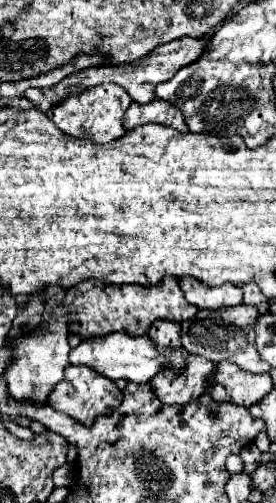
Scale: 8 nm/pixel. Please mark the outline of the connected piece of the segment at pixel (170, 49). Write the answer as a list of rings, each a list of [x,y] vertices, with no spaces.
[[[209,34],[203,36],[203,38],[191,38],[191,36],[183,36],[181,40],[173,40],[169,44],[163,44],[163,46],[157,46],[153,52],[149,52],[149,56],[143,56],[141,60],[137,60],[135,64],[119,64],[119,66],[93,66],[93,68],[85,68],[83,72],[79,74],[73,74],[73,76],[67,76],[63,82],[55,84],[51,90],[53,90],[53,96],[55,96],[55,102],[61,102],[65,100],[67,96],[73,96],[73,94],[81,94],[85,88],[93,88],[101,82],[115,82],[115,84],[123,84],[123,88],[129,92],[129,96],[135,100],[135,102],[141,102],[141,104],[147,104],[149,100],[153,100],[153,92],[155,92],[155,86],[161,82],[161,80],[171,80],[183,66],[187,64],[193,64],[195,60],[201,58],[201,54],[205,52],[209,44]]]

